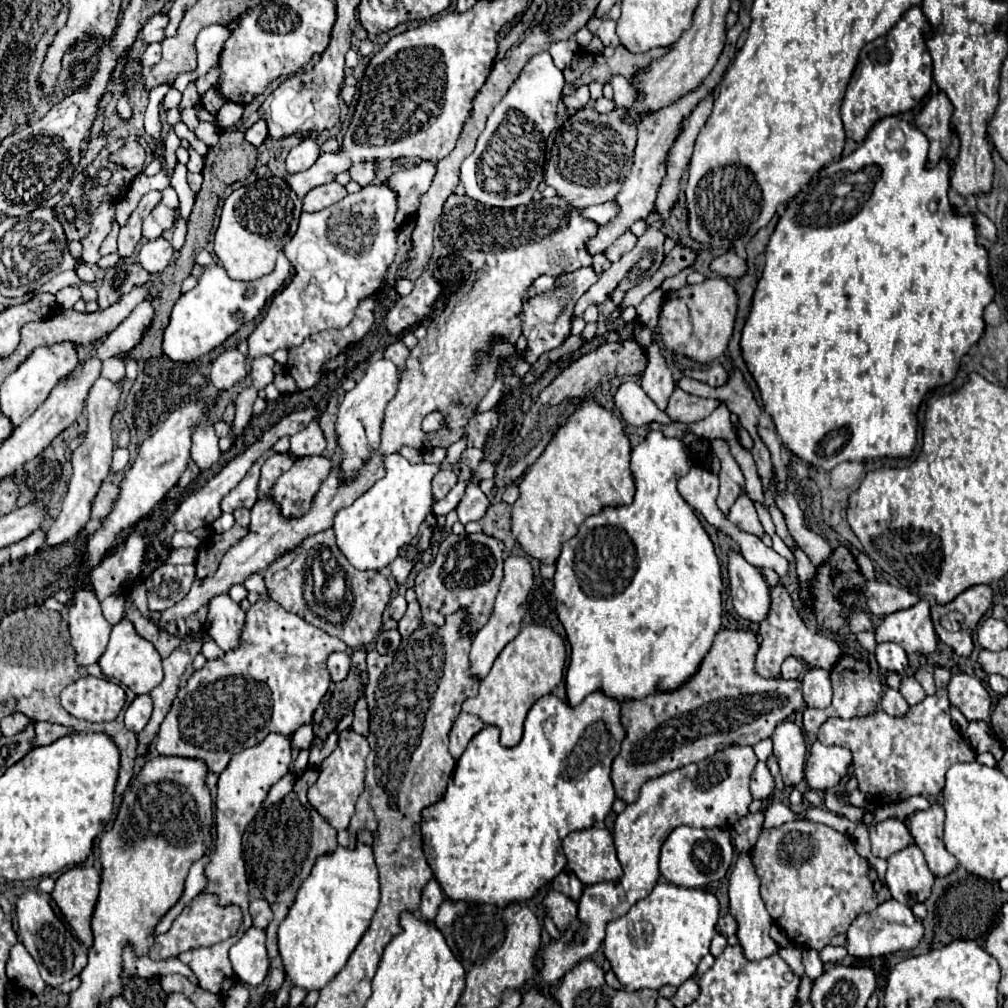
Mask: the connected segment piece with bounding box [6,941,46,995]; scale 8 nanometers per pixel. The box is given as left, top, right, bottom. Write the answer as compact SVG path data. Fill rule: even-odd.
M20 941L10 949L10 957L6 963L6 975L8 979L18 981L24 989L30 989L34 995L40 995L46 987L44 979L38 973L36 961L30 957L30 953Z

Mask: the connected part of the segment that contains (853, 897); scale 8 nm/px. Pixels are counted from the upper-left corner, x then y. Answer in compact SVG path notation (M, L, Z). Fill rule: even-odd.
M808 819L762 829L752 861L770 917L798 947L824 949L834 935L846 933L858 915L870 913L884 897L890 897L886 887L876 895L868 879L872 865L856 853L848 835Z

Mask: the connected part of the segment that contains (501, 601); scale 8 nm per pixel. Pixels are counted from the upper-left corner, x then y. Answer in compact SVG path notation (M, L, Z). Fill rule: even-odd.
M506 557L504 559L504 579L500 585L500 593L494 603L494 611L490 615L490 621L476 633L472 641L472 651L470 651L470 673L476 673L476 677L486 677L494 659L498 653L506 647L508 641L512 641L520 633L520 623L526 613L526 597L528 591L534 585L534 575L532 575L532 565L526 557Z

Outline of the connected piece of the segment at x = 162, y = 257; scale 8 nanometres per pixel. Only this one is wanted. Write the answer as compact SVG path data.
M164 237L146 241L140 247L140 263L148 273L162 273L172 259L174 259L174 247Z

